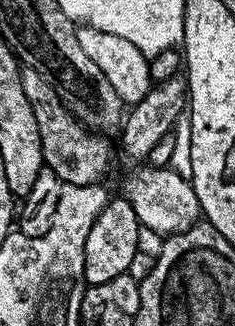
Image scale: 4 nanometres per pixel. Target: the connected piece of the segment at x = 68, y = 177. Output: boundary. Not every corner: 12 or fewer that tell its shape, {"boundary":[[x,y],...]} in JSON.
{"boundary":[[22,70],[45,169],[91,186],[110,146],[66,113],[44,76]]}

